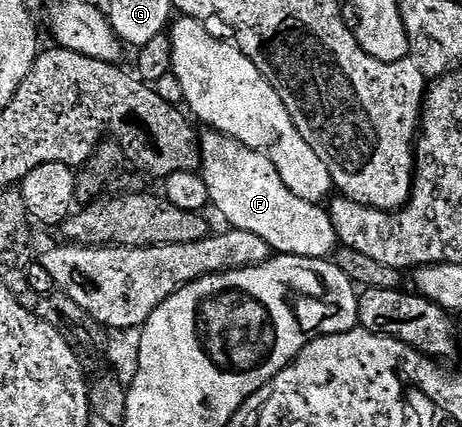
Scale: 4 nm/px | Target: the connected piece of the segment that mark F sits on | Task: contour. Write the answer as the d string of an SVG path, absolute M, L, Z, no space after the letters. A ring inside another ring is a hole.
M205 130L199 136L201 142L200 174L207 182L209 203L226 221L230 228L247 230L257 237L263 238L274 253L283 256L302 256L323 260L332 257L339 247L335 234L335 226L331 222L328 211L321 204L307 202L307 198L299 198L299 194L291 194L287 186L283 186L283 178L279 178L279 170L263 154L243 146L235 138L225 136L221 132Z

